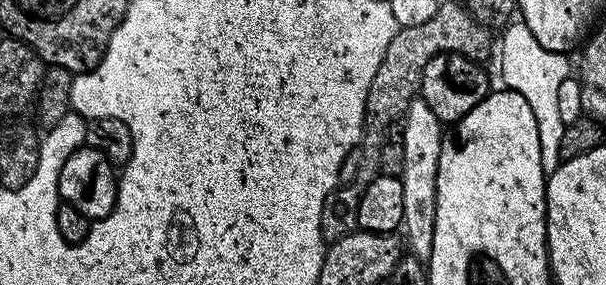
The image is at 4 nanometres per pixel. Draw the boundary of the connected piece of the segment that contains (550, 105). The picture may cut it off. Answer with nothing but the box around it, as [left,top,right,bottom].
[503,22,569,174]

